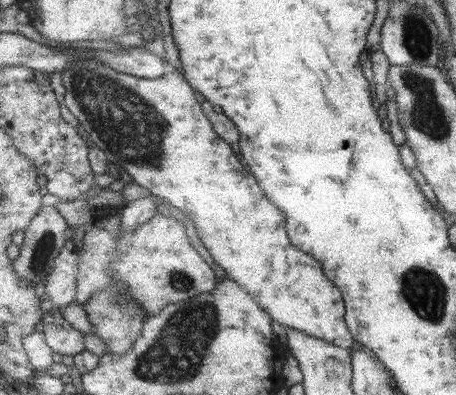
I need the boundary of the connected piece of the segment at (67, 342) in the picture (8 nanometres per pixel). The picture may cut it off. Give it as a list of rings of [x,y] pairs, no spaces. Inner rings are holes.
[[[54,307],[45,313],[42,323],[42,333],[54,352],[74,357],[86,350],[85,334],[67,322],[60,309]]]

